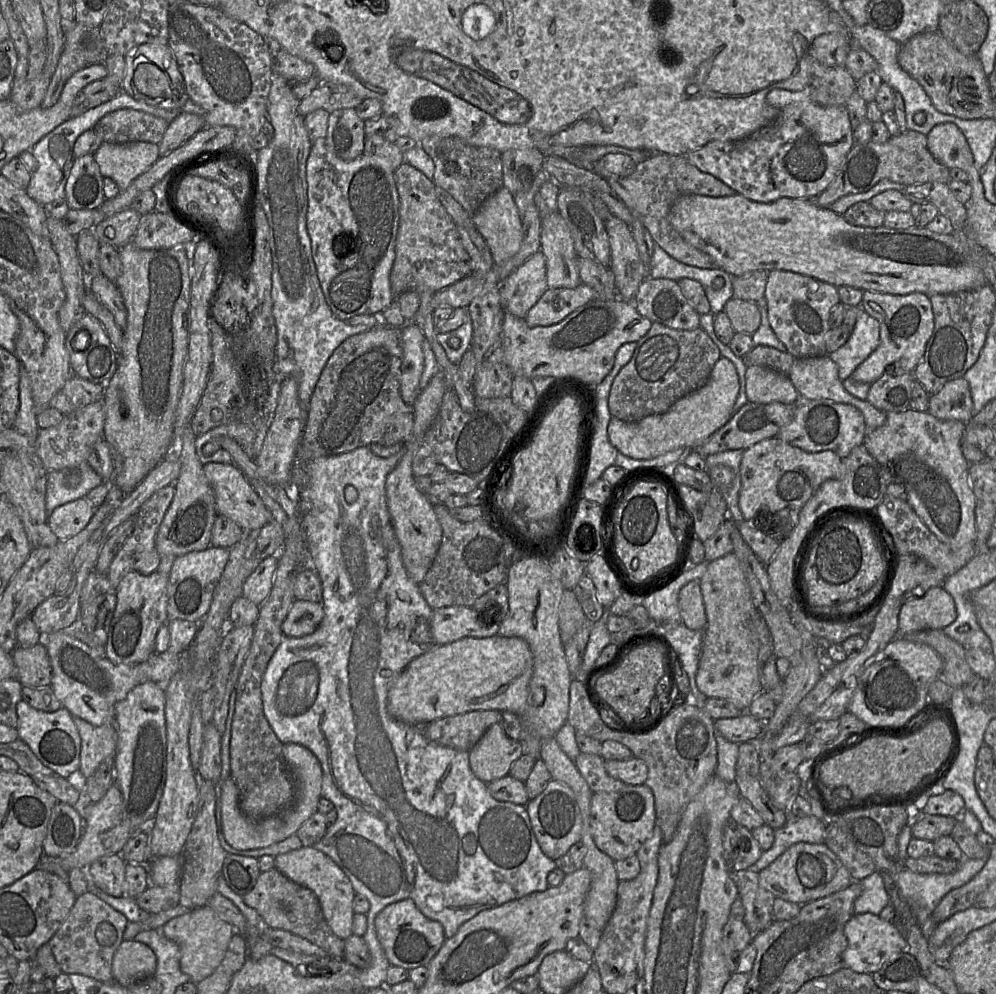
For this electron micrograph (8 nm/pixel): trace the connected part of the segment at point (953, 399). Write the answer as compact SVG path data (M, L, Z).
M963 377L947 382L938 393L930 395L927 412L940 420L968 423L974 416L969 383Z

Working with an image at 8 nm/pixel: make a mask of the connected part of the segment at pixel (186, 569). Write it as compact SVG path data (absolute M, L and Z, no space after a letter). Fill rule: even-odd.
M210 545L204 550L192 551L174 558L168 575L168 619L202 621L209 611L215 587L222 576L229 557L229 549Z

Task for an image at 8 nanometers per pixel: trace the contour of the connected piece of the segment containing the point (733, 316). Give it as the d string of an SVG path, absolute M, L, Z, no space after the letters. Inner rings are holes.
M733 297L727 301L723 311L729 317L736 333L752 335L760 326L761 313L756 302Z

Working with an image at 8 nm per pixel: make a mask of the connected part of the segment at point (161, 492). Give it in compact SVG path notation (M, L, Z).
M169 484L156 491L140 507L136 514L134 529L125 543L114 557L107 571L110 589L112 591L118 586L121 579L129 572L137 572L142 575L149 575L157 571L160 556L156 550L156 534L164 515L169 508L175 494L174 484Z

